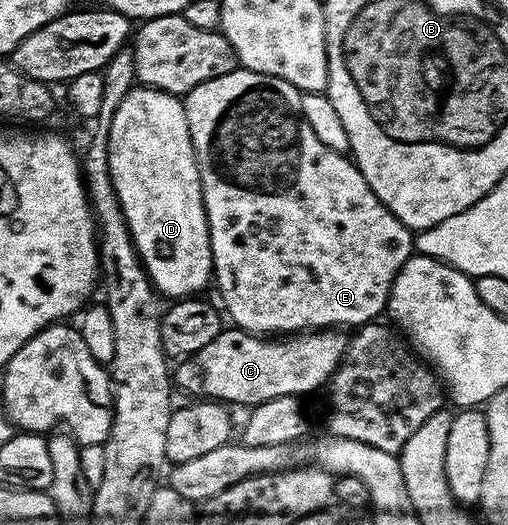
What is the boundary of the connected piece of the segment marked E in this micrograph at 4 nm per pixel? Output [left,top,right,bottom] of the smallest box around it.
[182,68,414,336]

